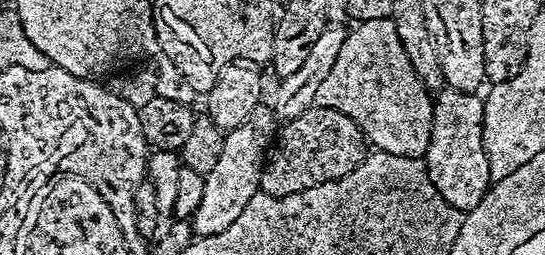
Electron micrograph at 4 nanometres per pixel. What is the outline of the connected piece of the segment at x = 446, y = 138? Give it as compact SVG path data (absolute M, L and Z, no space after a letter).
M456 90L448 91L437 100L439 117L437 127L432 133L429 160L433 165L433 179L439 188L439 193L453 207L466 214L482 202L483 195L491 191L493 183L483 122L487 110L482 96Z

